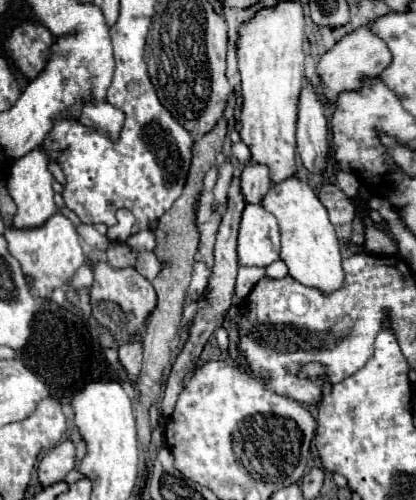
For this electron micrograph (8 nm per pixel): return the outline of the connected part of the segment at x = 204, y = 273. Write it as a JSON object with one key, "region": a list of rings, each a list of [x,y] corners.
{"region":[[[195,262],[195,264],[193,264],[191,282],[189,282],[188,299],[197,302],[200,297],[205,294],[207,278],[209,278],[209,268],[207,268],[203,262]]]}

